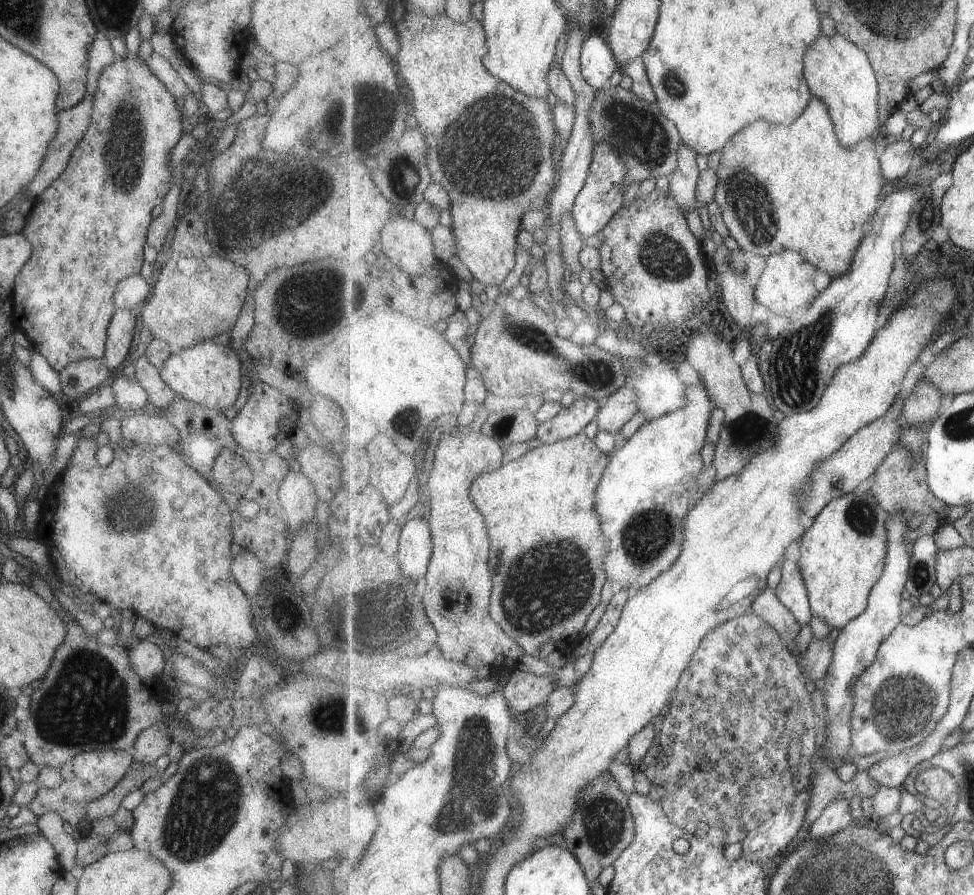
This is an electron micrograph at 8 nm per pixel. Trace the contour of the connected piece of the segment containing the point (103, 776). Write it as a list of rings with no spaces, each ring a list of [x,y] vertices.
[[[121,749],[77,753],[71,761],[73,778],[63,780],[56,788],[39,785],[36,795],[27,807],[36,816],[46,812],[56,812],[61,820],[68,822],[75,832],[82,833],[80,829],[84,827],[82,823],[86,820],[86,816],[83,815],[86,804],[109,792],[121,780],[133,760],[131,751]]]

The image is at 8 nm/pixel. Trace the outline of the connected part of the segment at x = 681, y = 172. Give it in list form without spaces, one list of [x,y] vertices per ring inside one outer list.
[[[683,142],[678,153],[677,168],[672,172],[669,190],[685,212],[701,206],[696,195],[701,172],[697,160],[699,153]]]

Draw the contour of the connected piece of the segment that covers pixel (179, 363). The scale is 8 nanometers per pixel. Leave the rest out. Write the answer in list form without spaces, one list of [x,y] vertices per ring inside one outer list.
[[[212,339],[204,340],[167,357],[160,370],[161,380],[177,395],[210,409],[223,410],[233,406],[241,374],[241,360],[229,345],[217,345]]]

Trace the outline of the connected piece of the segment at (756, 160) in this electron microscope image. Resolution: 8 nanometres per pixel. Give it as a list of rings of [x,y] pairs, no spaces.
[[[814,96],[809,106],[805,109],[805,112],[791,126],[779,126],[778,124],[767,122],[767,120],[759,120],[759,122],[755,122],[755,124],[741,129],[741,132],[737,132],[732,140],[724,146],[722,153],[723,156],[717,168],[719,184],[715,201],[720,206],[729,234],[739,244],[739,248],[749,251],[754,255],[761,256],[765,260],[771,255],[782,253],[783,251],[795,251],[809,262],[812,262],[815,267],[834,277],[834,279],[838,279],[849,272],[854,254],[864,238],[864,226],[871,218],[871,215],[874,214],[874,211],[878,210],[883,200],[881,195],[883,188],[881,186],[883,186],[885,178],[882,173],[880,156],[877,154],[875,143],[872,140],[863,139],[852,149],[843,146],[838,137],[832,116],[828,111],[828,106],[820,98]]]

